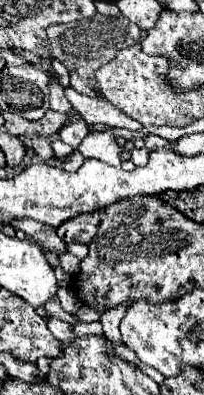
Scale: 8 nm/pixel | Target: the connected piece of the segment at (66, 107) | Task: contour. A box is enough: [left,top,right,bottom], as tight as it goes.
[49,76,73,114]

